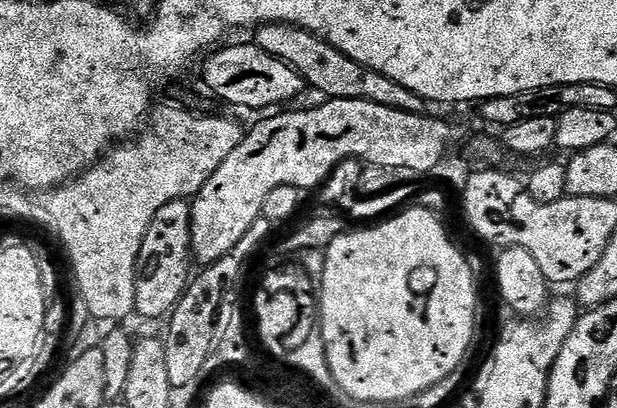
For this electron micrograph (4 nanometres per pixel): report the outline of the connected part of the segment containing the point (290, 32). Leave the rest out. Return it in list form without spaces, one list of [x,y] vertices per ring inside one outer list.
[[[261,24],[255,29],[254,43],[266,54],[274,54],[282,62],[286,62],[303,78],[309,89],[317,88],[325,92],[325,97],[333,100],[365,100],[378,102],[378,106],[390,106],[394,110],[406,110],[410,114],[425,115],[426,101],[418,94],[406,90],[406,86],[398,86],[390,78],[346,58],[334,46],[318,38],[313,32],[304,32],[292,24]]]

